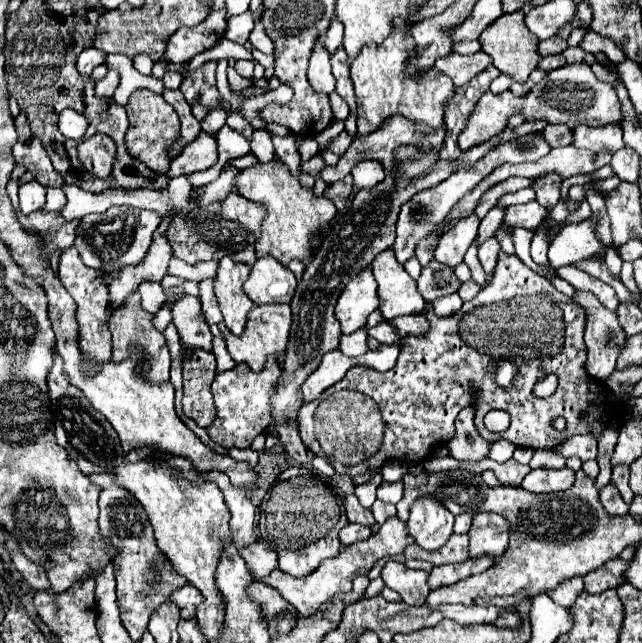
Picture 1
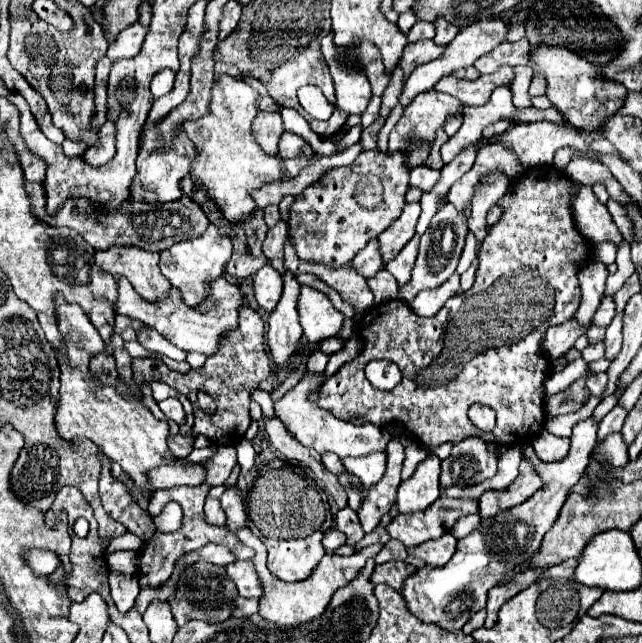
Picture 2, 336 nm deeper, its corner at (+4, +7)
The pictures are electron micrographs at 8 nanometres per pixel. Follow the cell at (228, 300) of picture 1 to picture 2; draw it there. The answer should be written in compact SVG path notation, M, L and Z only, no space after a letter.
M208 224L202 236L178 242L168 250L160 252L160 272L172 282L174 288L180 290L186 304L200 304L200 300L204 300L204 292L208 292L208 280L216 280L216 276L222 276L224 264L230 260L230 256L230 236L222 234L214 224Z

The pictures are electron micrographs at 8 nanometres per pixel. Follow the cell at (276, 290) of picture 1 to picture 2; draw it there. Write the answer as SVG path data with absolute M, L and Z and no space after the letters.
M270 264L262 266L254 276L254 294L256 294L256 302L264 310L272 312L282 296L282 274L276 272Z

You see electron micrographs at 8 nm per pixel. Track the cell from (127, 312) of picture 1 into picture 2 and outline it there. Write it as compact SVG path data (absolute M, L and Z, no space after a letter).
M110 246L106 250L96 250L96 264L114 278L124 276L148 302L160 300L172 288L168 278L160 274L158 260L158 252L148 252L138 246Z

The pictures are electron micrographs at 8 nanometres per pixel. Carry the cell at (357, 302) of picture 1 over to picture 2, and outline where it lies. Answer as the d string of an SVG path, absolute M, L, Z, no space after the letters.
M300 286L298 314L308 342L336 336L344 322L344 316L330 304L330 300L310 286Z

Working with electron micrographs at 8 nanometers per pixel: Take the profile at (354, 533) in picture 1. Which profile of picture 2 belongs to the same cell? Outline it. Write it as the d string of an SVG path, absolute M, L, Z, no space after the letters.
M336 528L328 530L328 532L324 534L324 538L322 538L322 546L324 546L324 550L326 550L326 552L336 550L336 548L338 548L338 546L342 546L344 542L346 542L344 532L340 532L340 530L336 530Z

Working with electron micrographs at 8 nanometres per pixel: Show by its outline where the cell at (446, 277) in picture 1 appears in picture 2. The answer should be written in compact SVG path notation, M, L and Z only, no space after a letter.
M416 234L402 250L400 254L386 264L386 270L398 280L398 284L406 284L408 282L408 276L412 272L412 264L416 260L416 252L418 252L418 242L420 242L420 236Z

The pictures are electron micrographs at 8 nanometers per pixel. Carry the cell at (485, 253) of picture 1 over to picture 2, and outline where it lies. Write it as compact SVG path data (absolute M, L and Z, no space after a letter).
M494 172L490 176L482 176L480 184L476 186L474 196L472 196L472 216L468 218L468 228L474 232L478 242L482 242L486 236L486 212L488 212L488 208L496 205L498 200L506 194L510 182L512 180L508 176Z

